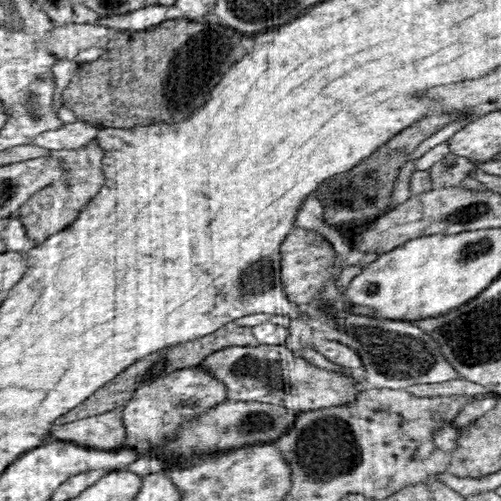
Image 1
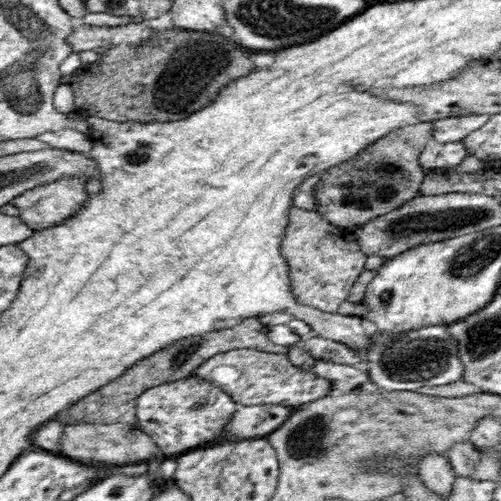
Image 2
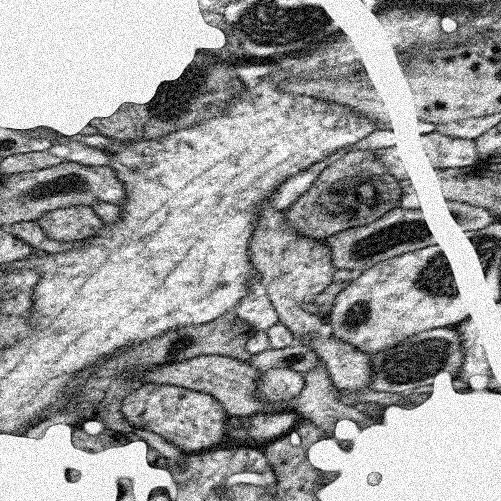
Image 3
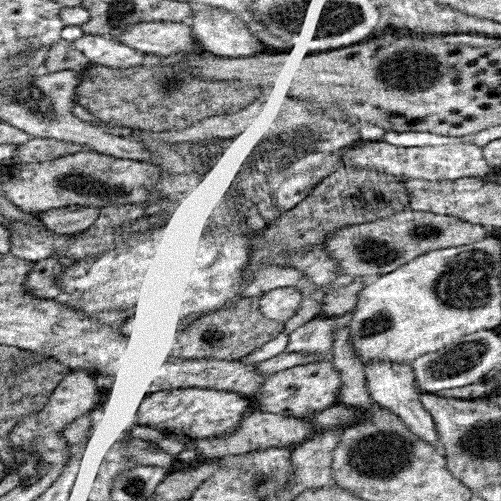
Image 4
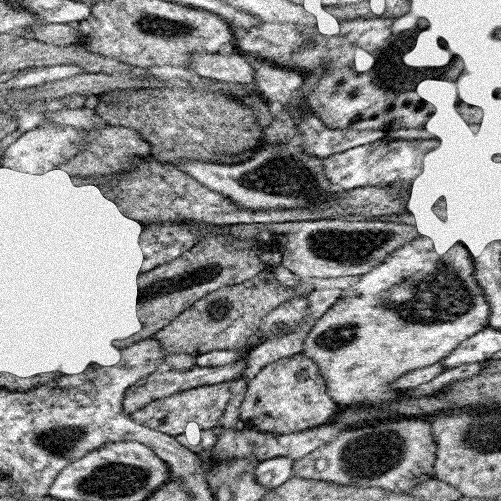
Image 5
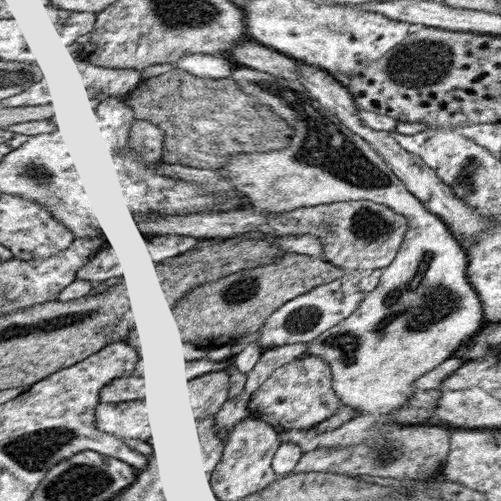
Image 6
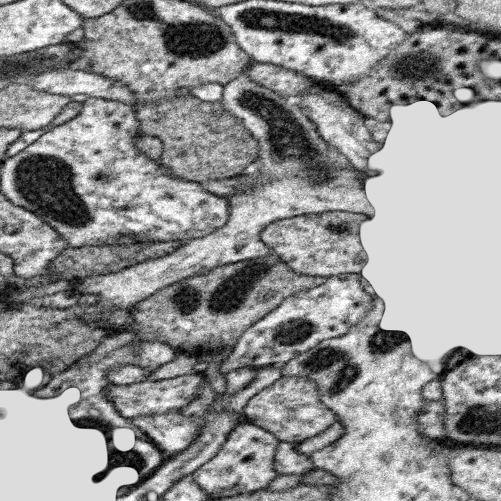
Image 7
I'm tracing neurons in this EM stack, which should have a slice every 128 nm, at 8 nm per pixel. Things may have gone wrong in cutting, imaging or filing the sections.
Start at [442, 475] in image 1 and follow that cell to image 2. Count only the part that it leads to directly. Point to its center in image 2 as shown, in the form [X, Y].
[468, 496]

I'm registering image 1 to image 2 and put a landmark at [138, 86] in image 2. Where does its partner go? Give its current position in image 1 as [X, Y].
[150, 90]

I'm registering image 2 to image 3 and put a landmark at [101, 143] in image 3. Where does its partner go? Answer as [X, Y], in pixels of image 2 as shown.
[105, 131]

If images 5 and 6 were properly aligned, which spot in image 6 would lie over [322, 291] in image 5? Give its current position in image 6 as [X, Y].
[351, 284]

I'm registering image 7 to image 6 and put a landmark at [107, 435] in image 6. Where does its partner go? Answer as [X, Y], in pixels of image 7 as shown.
[134, 422]

